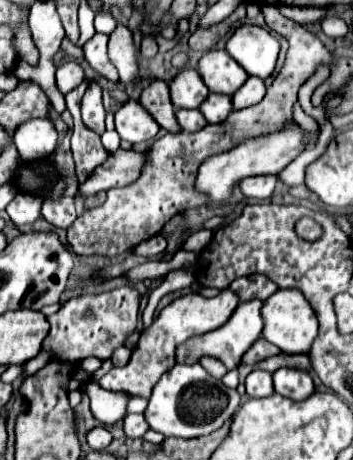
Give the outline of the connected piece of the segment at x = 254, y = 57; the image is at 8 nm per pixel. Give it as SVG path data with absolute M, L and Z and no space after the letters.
M243 23L233 31L225 49L249 75L267 79L275 69L279 41L267 29Z

